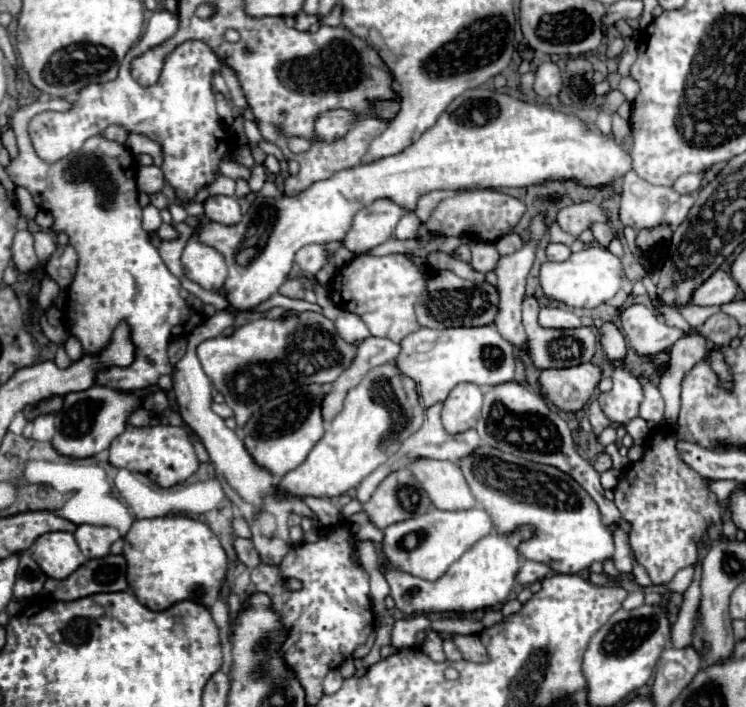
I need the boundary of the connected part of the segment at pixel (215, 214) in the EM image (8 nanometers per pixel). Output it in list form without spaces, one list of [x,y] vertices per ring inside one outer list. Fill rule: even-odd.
[[[214,196],[204,202],[204,214],[208,220],[232,226],[242,220],[242,208],[236,198],[230,196]]]

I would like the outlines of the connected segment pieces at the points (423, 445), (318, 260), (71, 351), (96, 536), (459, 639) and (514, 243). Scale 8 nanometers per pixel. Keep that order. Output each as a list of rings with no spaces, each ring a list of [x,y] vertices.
[[[442,402],[440,404],[434,404],[432,408],[428,408],[428,414],[426,414],[426,422],[422,424],[422,428],[412,434],[408,440],[404,440],[404,444],[400,444],[400,450],[378,470],[374,470],[366,480],[362,480],[362,484],[358,486],[358,492],[356,492],[356,498],[364,504],[370,500],[372,492],[376,490],[376,486],[382,482],[382,478],[388,474],[388,472],[394,472],[398,468],[406,468],[410,466],[416,458],[438,458],[438,460],[452,460],[452,462],[458,462],[462,460],[464,456],[470,456],[478,446],[480,446],[480,436],[476,436],[474,432],[474,440],[468,440],[466,434],[446,434],[444,428],[442,428],[442,422],[440,422],[440,410],[442,410]]]
[[[318,244],[304,246],[296,254],[296,264],[306,272],[306,274],[316,274],[324,266],[324,250]]]
[[[70,336],[66,340],[66,352],[68,352],[70,360],[78,360],[82,356],[82,344],[80,344],[80,340],[76,340],[76,336]]]
[[[80,524],[74,530],[76,542],[86,558],[104,558],[110,552],[112,542],[120,538],[120,532],[112,526],[92,526],[92,524]]]
[[[450,634],[450,640],[456,644],[456,648],[462,652],[464,660],[470,662],[486,662],[486,648],[482,646],[478,636],[464,636],[464,634]]]
[[[508,234],[508,236],[498,238],[494,242],[494,246],[498,248],[500,254],[512,254],[512,252],[516,252],[522,246],[522,238],[518,234]]]

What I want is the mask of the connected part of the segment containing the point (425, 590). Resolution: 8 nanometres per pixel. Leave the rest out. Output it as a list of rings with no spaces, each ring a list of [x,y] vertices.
[[[530,524],[516,526],[508,534],[492,532],[478,540],[460,560],[456,560],[448,572],[434,582],[408,576],[400,570],[388,570],[384,576],[390,584],[390,596],[396,602],[396,608],[406,616],[420,612],[474,612],[484,608],[496,608],[508,600],[510,592],[516,586],[516,576],[520,570],[520,552],[518,546],[524,540],[536,536],[536,528]]]

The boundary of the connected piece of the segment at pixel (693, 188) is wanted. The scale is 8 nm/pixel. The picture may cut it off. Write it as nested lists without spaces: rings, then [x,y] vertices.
[[[690,172],[690,174],[684,174],[684,176],[680,176],[674,182],[674,190],[678,194],[698,192],[702,188],[702,184],[704,184],[704,178],[706,178],[706,172]]]

